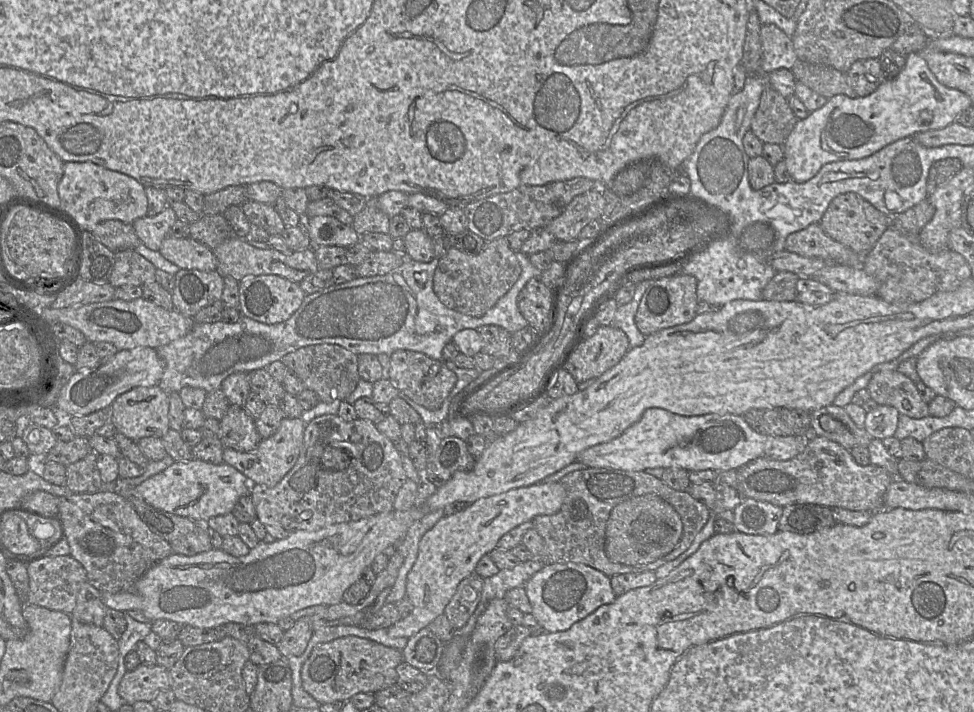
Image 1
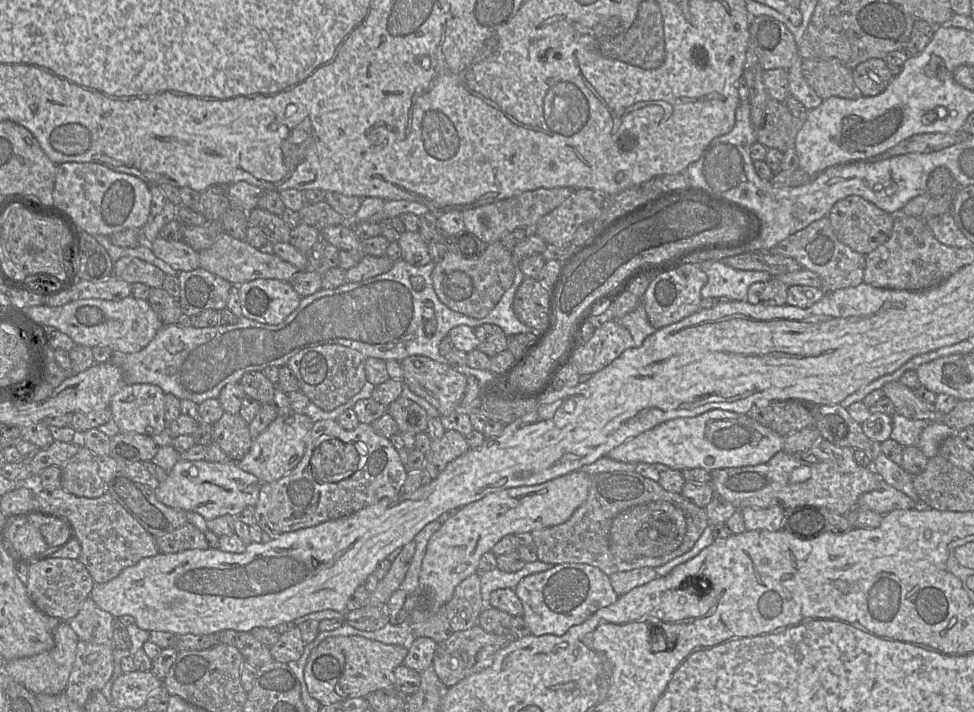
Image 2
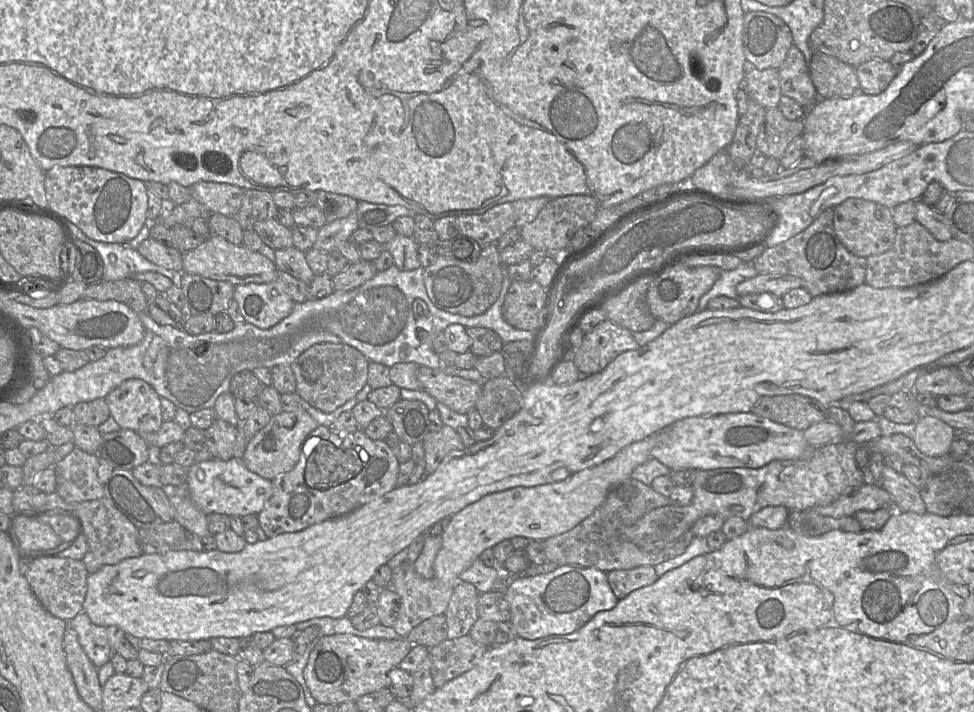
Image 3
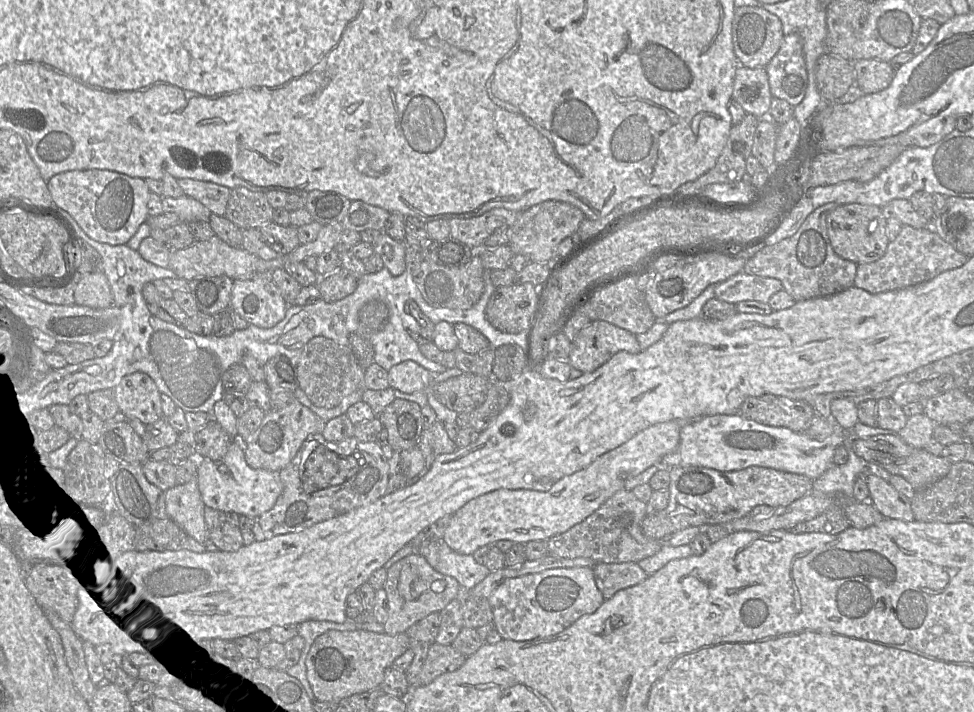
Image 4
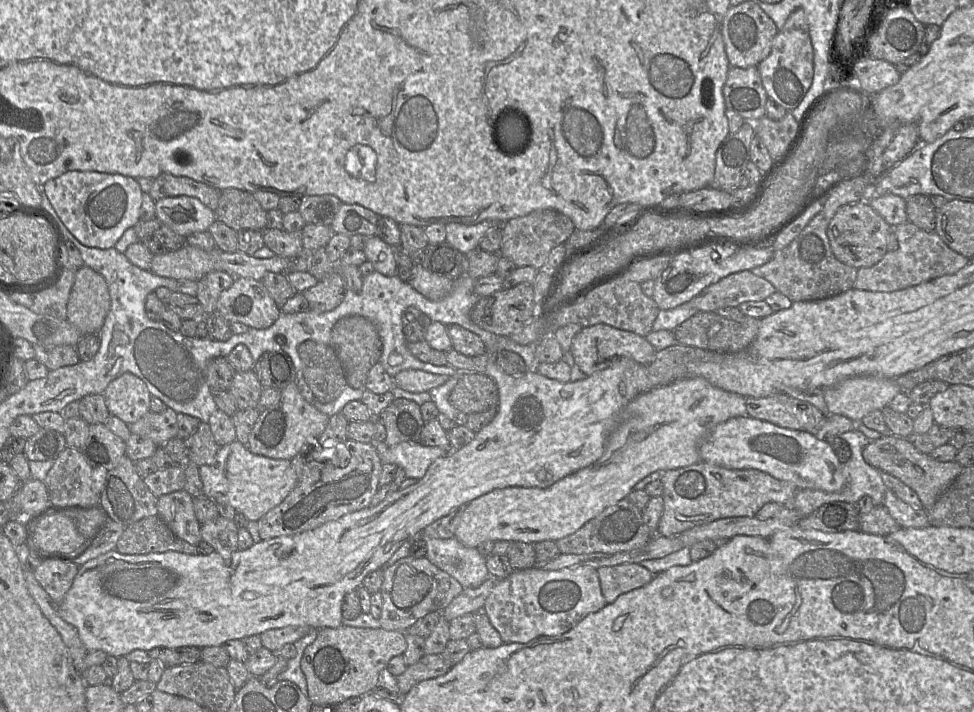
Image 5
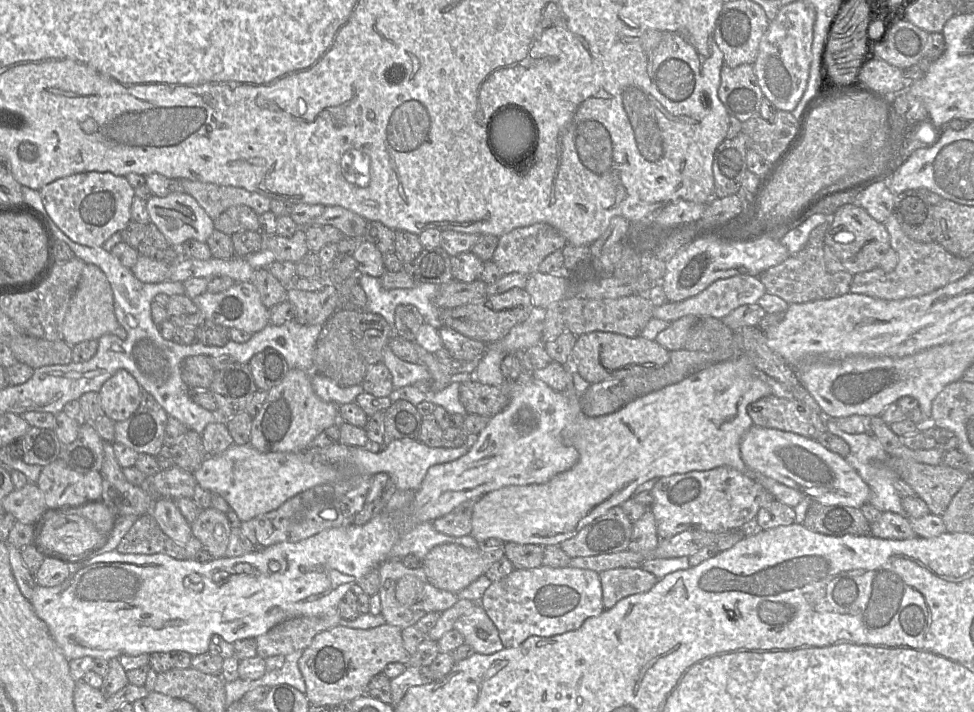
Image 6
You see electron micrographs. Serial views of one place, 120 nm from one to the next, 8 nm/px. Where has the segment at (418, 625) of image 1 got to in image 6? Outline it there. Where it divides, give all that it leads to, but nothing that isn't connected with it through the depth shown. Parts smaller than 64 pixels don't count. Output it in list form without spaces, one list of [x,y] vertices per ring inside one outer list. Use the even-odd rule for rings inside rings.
[[[739,353],[731,359],[711,364],[694,374],[686,377],[682,381],[666,386],[660,390],[656,390],[647,394],[640,395],[615,412],[597,416],[586,416],[581,409],[581,395],[573,384],[571,374],[568,372],[568,383],[566,389],[562,392],[570,402],[570,406],[575,410],[575,420],[577,417],[578,432],[575,435],[574,447],[579,452],[579,459],[570,469],[556,474],[548,482],[543,484],[528,485],[509,485],[498,490],[491,491],[479,498],[473,507],[472,512],[472,530],[470,535],[477,541],[483,541],[488,538],[499,538],[504,543],[515,542],[519,544],[538,544],[541,546],[559,545],[563,541],[574,537],[583,527],[591,523],[597,517],[605,514],[612,507],[621,505],[623,502],[633,497],[635,489],[642,483],[651,479],[660,479],[661,477],[673,474],[683,474],[690,471],[710,470],[720,466],[734,468],[740,472],[749,470],[740,454],[740,444],[743,436],[753,426],[751,417],[747,408],[749,404],[772,394],[770,386],[757,376],[757,368],[751,359],[744,353]]]

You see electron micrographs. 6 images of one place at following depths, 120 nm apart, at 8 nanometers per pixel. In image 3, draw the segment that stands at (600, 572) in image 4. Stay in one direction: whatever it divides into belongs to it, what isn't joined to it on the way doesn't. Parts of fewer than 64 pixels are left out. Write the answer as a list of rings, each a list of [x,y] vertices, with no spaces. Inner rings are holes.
[[[648,565],[612,570],[607,573],[608,583],[618,600],[636,589],[651,585],[657,579],[654,567]]]

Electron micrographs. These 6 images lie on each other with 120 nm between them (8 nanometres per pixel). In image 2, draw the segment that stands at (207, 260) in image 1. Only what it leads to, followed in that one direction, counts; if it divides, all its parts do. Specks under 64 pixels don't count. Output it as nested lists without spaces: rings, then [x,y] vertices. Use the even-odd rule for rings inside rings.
[[[157,237],[150,248],[157,258],[178,272],[200,268],[199,252],[184,241],[167,241]]]

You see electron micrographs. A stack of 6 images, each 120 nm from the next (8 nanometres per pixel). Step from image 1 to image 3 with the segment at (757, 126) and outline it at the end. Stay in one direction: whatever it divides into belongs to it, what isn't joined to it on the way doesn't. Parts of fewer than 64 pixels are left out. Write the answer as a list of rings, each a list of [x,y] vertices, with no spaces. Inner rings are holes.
[[[778,107],[768,108],[757,136],[757,149],[767,157],[779,160],[788,145],[802,135],[803,129],[803,120],[789,120]]]

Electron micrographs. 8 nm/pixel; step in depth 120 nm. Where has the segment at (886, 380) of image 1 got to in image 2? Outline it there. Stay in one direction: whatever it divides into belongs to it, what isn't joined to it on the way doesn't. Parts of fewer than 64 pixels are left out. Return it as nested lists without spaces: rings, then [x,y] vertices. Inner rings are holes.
[[[900,381],[886,383],[882,390],[886,398],[890,399],[895,408],[895,414],[900,414],[912,420],[928,420],[941,422],[941,414],[933,403],[921,400],[913,389]]]

